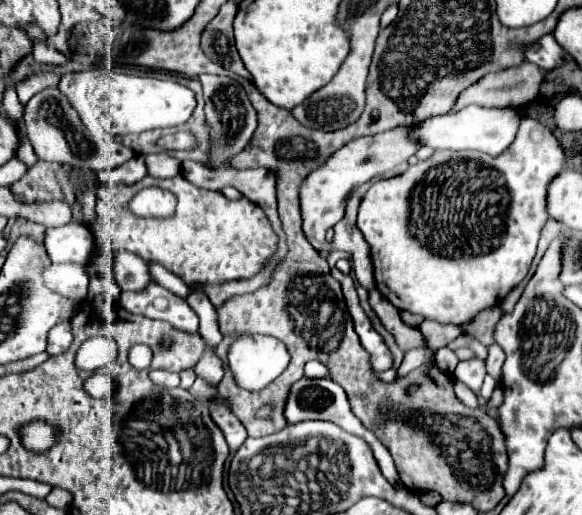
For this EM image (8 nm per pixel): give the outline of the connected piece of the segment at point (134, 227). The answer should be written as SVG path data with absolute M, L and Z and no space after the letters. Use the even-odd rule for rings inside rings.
M147 175L147 182L137 182L122 189L116 187L112 191L100 189L96 213L98 235L114 245L114 249L126 249L142 255L145 261L158 262L186 283L224 283L232 279L248 279L276 249L276 235L258 205L246 197L226 199L218 191L200 189L182 175L172 179L154 179ZM142 187L160 187L172 191L178 199L174 217L136 217L128 209L128 203Z

